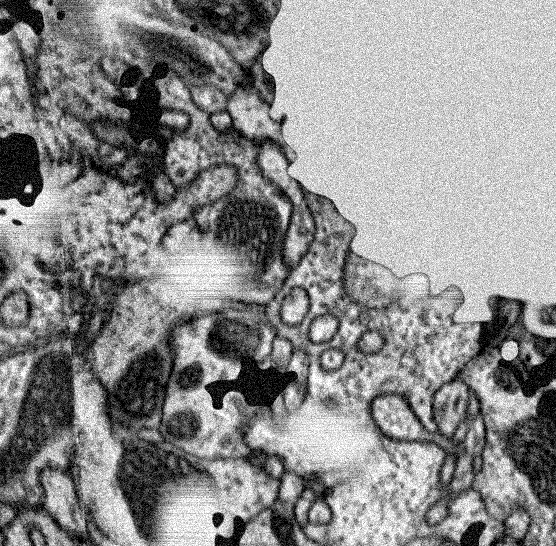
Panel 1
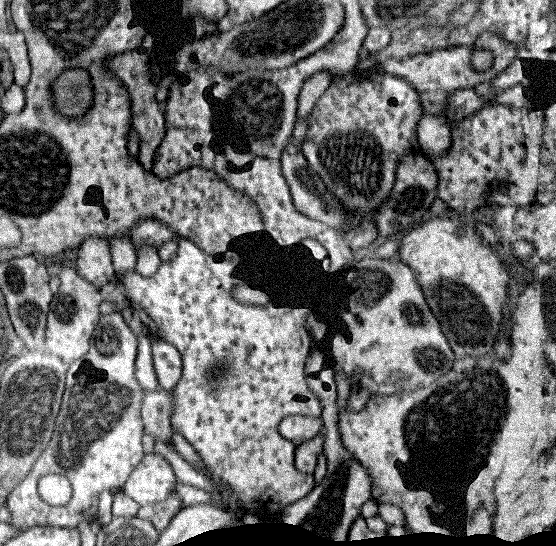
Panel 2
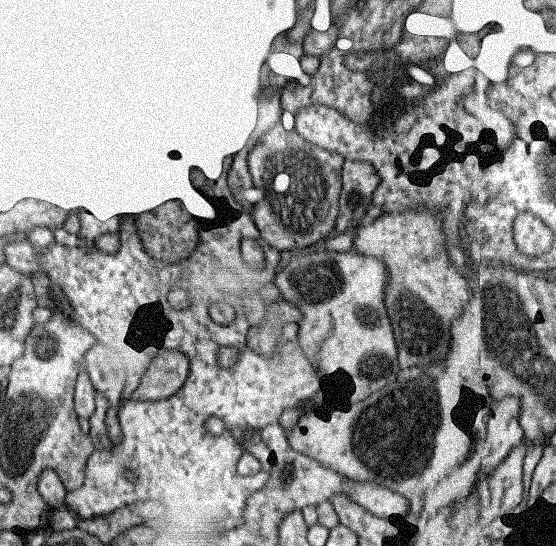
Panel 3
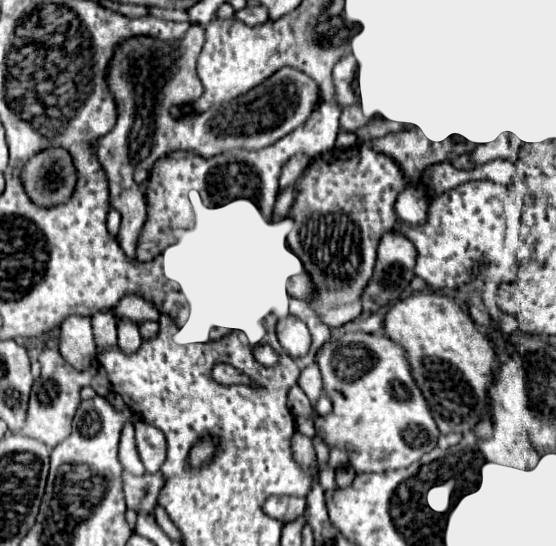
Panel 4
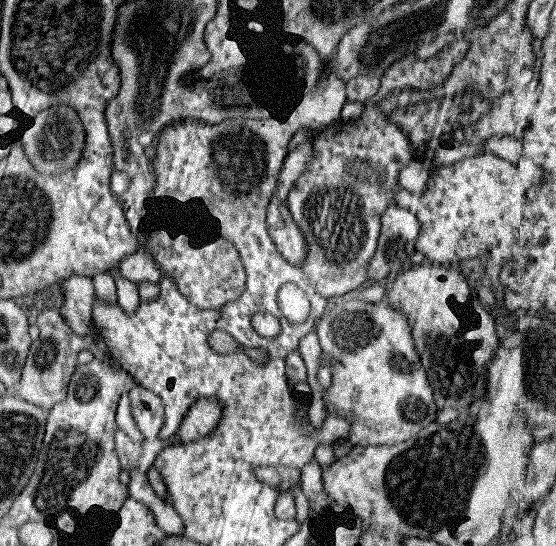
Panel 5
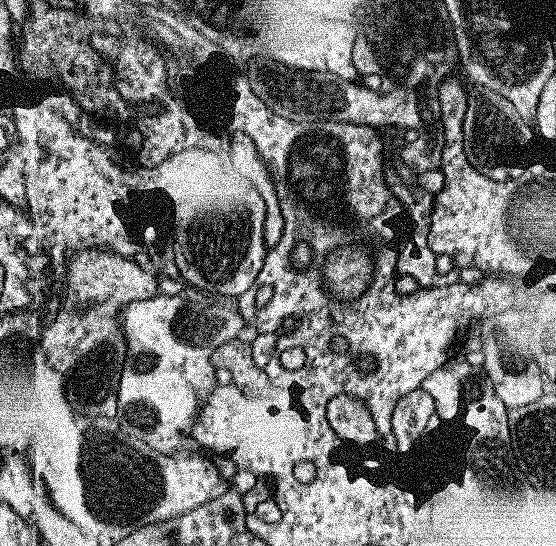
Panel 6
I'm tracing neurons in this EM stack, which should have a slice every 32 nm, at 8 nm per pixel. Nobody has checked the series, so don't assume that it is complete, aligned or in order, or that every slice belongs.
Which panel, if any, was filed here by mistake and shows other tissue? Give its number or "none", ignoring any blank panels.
none

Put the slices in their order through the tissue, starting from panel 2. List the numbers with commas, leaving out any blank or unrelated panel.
2, 4, 5, 1, 3, 6

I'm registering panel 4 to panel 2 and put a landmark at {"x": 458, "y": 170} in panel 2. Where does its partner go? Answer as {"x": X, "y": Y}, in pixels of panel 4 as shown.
{"x": 438, "y": 245}

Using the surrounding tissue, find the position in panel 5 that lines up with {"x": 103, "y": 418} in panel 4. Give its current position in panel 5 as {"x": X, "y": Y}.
{"x": 100, "y": 382}

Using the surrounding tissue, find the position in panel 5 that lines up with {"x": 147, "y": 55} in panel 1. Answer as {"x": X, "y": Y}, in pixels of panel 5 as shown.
{"x": 420, "y": 39}

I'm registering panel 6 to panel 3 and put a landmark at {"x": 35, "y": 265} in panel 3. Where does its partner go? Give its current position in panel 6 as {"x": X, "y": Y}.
{"x": 480, "y": 308}

